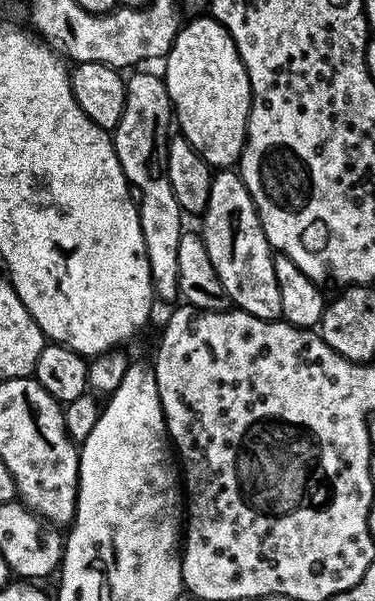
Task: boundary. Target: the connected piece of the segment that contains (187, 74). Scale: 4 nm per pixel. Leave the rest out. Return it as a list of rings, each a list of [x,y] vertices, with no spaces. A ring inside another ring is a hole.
[[[193,17],[189,24],[182,26],[177,32],[175,41],[171,45],[168,55],[163,60],[163,78],[165,80],[165,88],[169,94],[169,102],[171,110],[175,116],[176,126],[181,126],[180,134],[193,146],[195,153],[199,153],[199,157],[203,157],[203,161],[207,161],[210,167],[214,169],[229,169],[240,160],[243,149],[245,148],[245,134],[247,133],[247,125],[249,124],[249,104],[253,101],[253,94],[251,93],[251,85],[247,77],[247,69],[243,65],[243,61],[239,57],[239,53],[235,49],[235,41],[227,33],[227,29],[223,29],[221,22],[212,17],[206,19],[197,19],[201,17]]]

